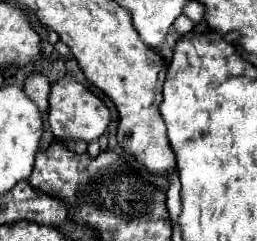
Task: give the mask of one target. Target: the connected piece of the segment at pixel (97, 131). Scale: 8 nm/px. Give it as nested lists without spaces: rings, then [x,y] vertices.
[[[64,76],[52,86],[48,122],[50,122],[50,130],[52,130],[54,138],[92,142],[92,140],[98,140],[106,132],[110,120],[112,120],[112,116],[110,116],[110,110],[106,108],[106,104],[96,94],[92,94],[88,86],[80,84],[72,76]]]

